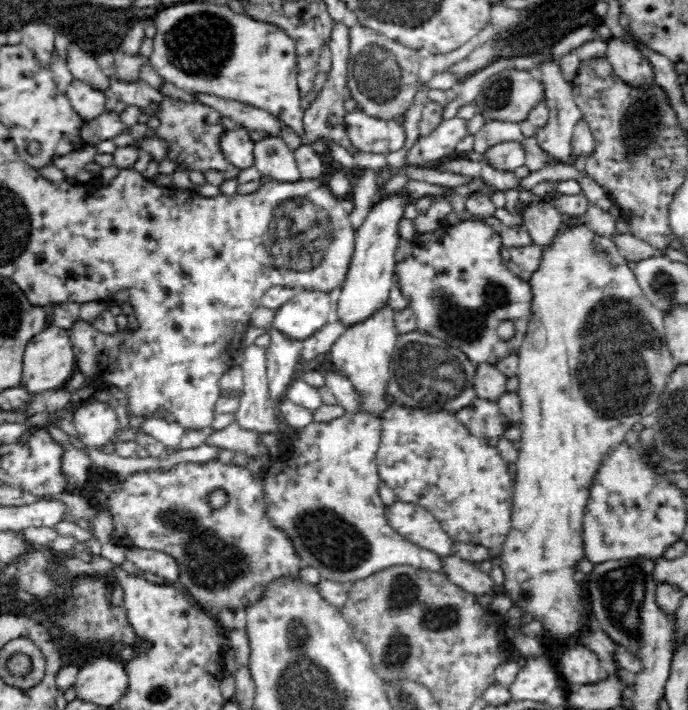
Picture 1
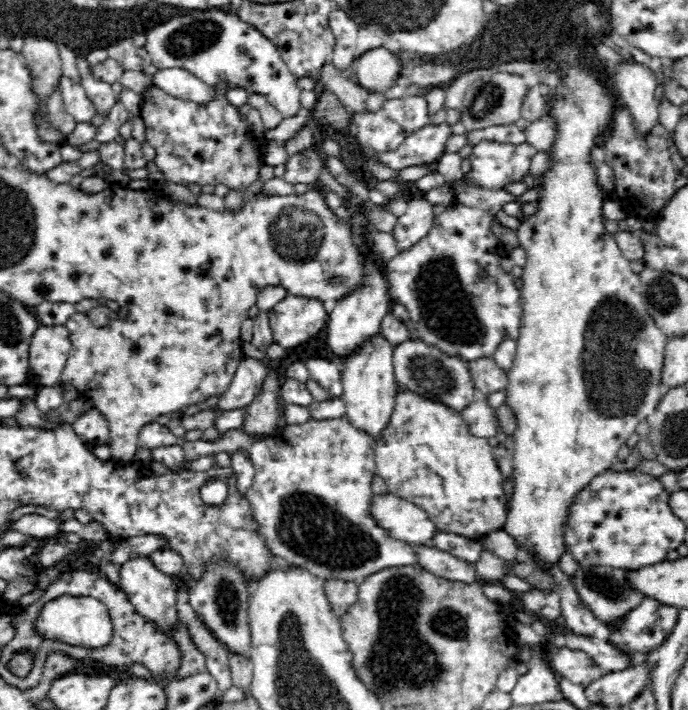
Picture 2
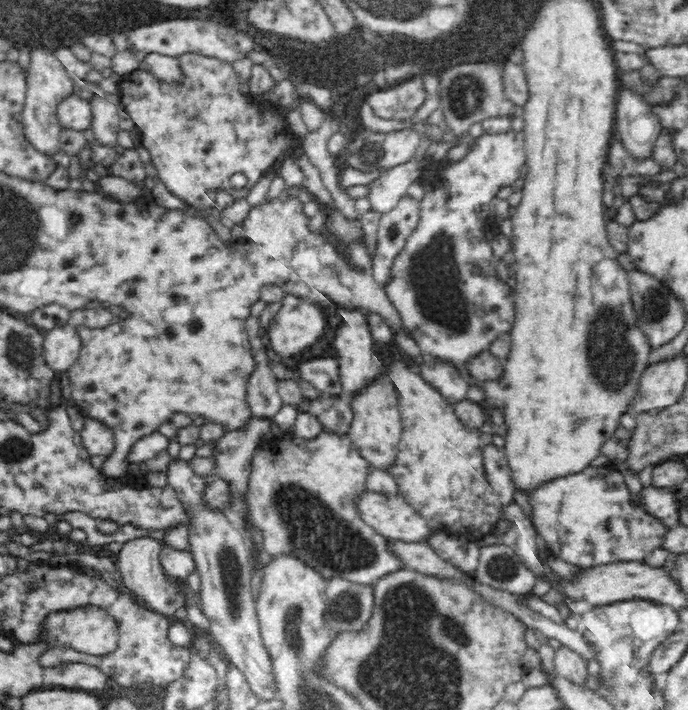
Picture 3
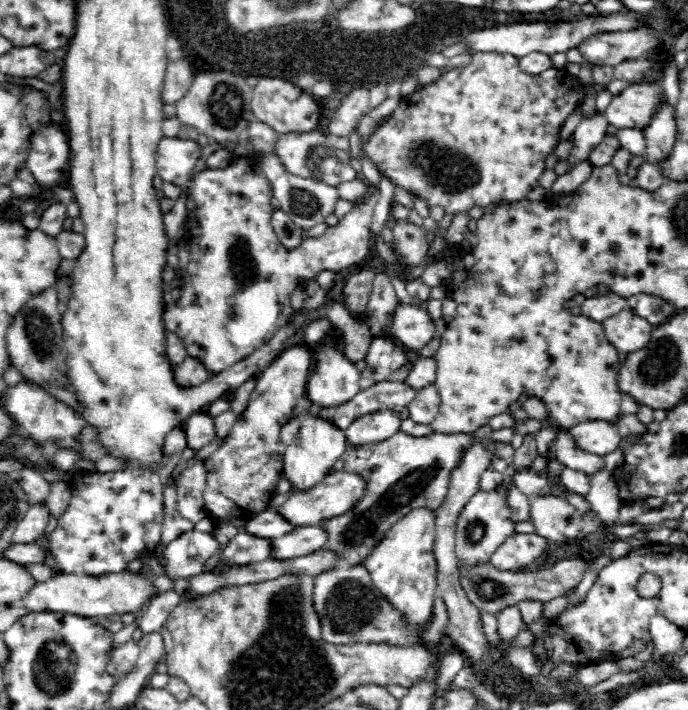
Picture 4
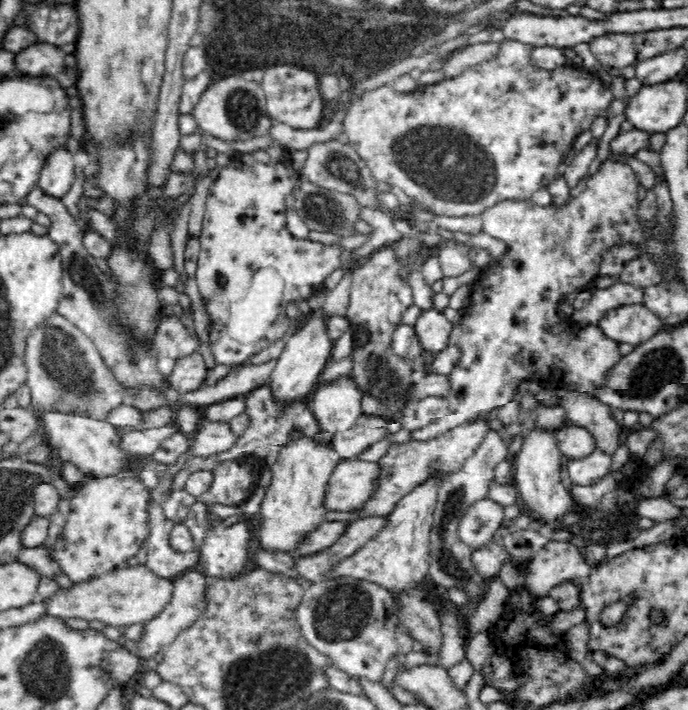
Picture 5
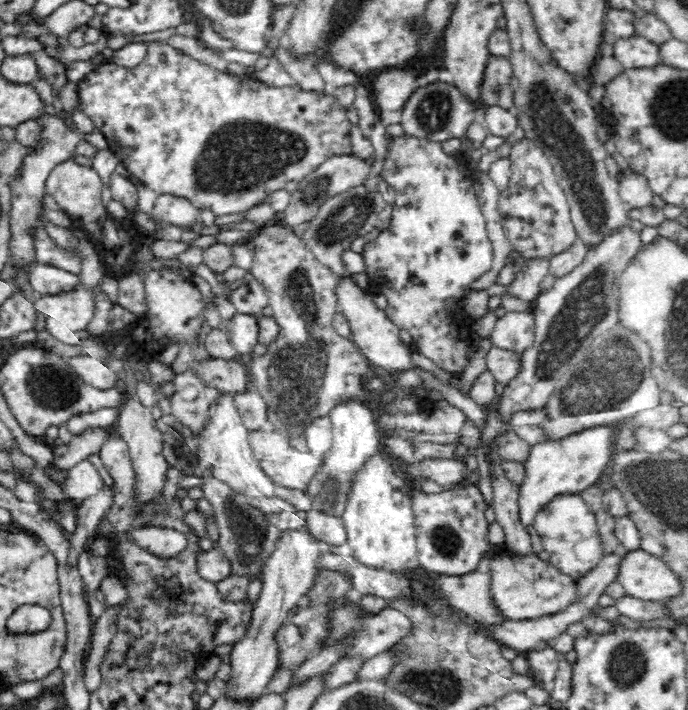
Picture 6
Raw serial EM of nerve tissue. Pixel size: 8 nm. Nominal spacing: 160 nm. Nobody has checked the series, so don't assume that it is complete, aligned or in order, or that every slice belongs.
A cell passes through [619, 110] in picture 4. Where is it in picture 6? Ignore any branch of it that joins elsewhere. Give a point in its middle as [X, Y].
[9, 103]

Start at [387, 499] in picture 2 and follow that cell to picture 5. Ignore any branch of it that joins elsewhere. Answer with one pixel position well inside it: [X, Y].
[351, 483]

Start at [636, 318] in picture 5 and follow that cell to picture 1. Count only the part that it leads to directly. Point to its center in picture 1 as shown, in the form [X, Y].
[49, 360]

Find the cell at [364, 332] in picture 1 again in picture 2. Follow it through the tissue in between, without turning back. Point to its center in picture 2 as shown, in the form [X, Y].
[370, 387]

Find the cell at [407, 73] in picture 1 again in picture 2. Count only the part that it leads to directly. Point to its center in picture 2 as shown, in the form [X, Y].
[377, 71]

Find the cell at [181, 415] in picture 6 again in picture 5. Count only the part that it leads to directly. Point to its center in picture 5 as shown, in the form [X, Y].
[404, 464]

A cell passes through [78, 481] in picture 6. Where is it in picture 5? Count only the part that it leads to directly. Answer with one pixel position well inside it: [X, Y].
[591, 469]

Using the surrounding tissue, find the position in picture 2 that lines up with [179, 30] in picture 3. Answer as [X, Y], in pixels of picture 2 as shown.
[185, 37]

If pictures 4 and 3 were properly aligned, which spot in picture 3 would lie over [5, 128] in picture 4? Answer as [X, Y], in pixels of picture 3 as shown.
[676, 121]

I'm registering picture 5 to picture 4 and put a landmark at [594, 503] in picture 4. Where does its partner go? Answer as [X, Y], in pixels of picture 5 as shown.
[586, 504]

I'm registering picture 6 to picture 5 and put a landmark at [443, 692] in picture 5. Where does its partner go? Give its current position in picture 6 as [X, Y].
[244, 697]

